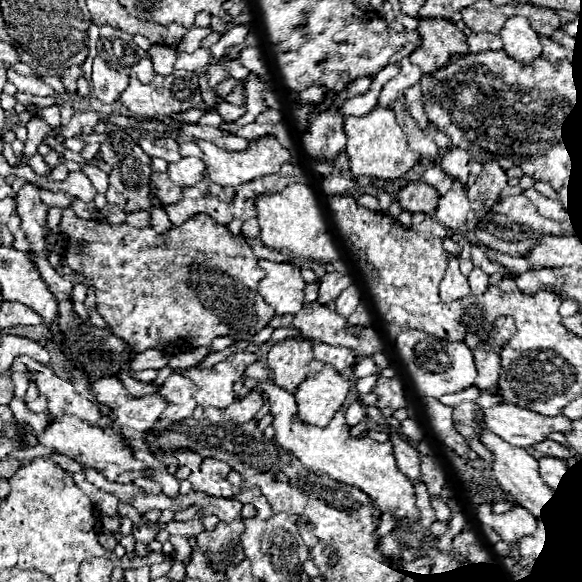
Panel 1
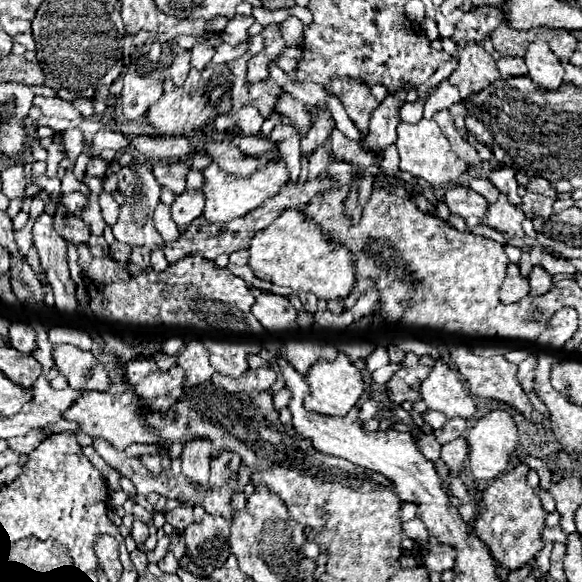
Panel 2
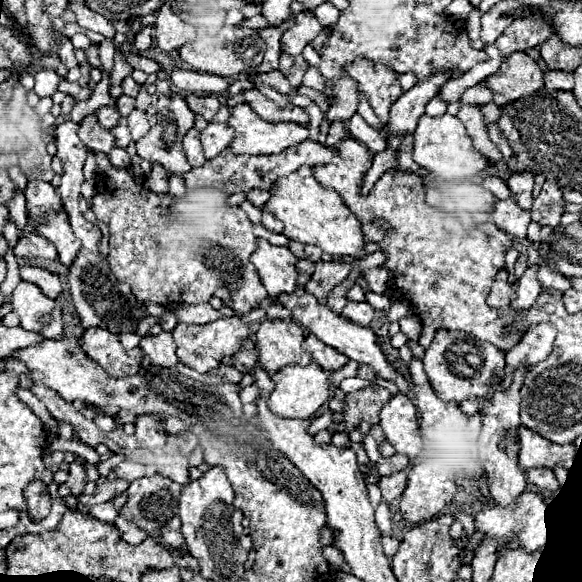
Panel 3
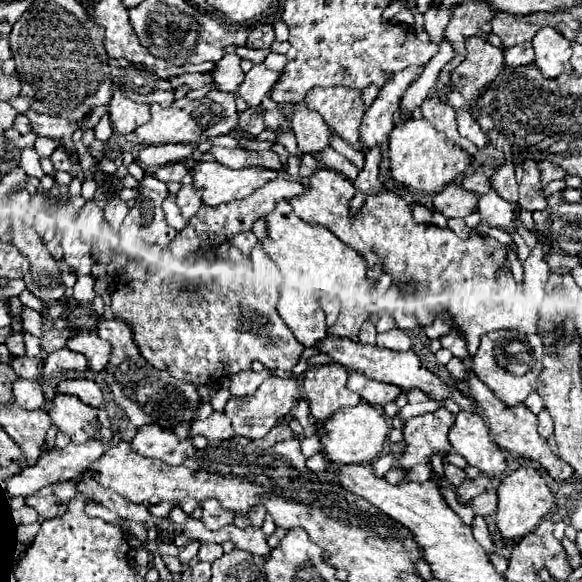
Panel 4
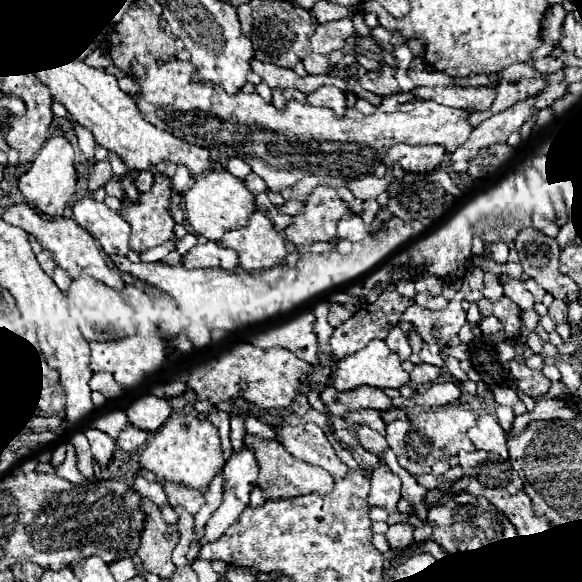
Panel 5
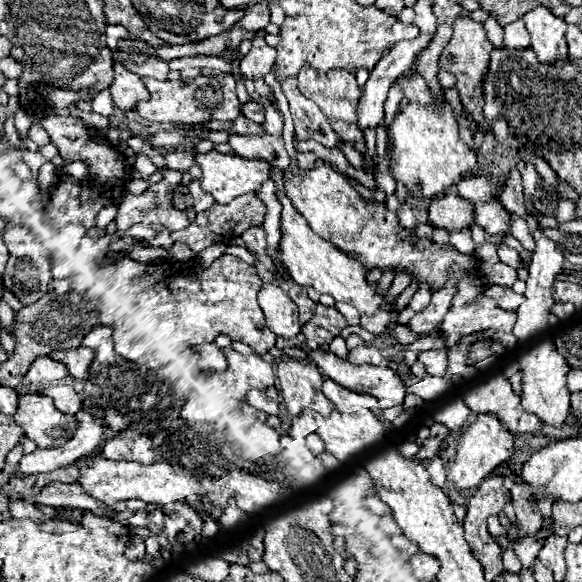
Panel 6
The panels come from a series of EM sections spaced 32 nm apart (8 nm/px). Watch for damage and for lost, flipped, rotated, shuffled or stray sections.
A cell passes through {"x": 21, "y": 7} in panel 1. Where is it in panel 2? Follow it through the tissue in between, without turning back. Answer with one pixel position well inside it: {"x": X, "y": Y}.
{"x": 78, "y": 30}

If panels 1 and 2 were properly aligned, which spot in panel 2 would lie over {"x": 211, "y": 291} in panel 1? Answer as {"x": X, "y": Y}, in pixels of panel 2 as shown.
{"x": 208, "y": 311}

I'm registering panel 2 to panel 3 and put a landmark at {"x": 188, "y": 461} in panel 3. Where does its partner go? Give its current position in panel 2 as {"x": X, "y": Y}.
{"x": 233, "y": 492}

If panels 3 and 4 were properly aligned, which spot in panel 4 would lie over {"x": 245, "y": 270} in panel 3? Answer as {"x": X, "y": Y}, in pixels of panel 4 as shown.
{"x": 276, "y": 325}

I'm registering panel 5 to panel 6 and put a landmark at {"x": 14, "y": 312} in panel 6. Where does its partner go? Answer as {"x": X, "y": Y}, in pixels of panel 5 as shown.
{"x": 538, "y": 211}

